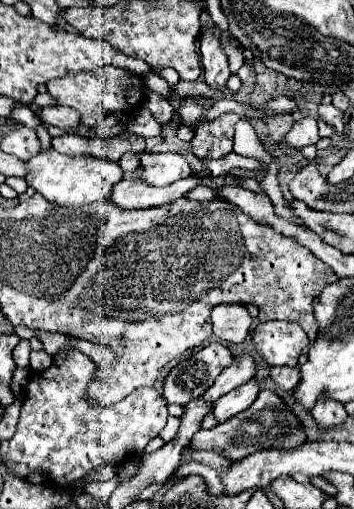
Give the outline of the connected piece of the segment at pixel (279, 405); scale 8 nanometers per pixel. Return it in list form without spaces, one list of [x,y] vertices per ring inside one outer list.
[[[266,388],[260,390],[256,402],[248,410],[232,416],[230,420],[218,424],[212,430],[198,430],[194,434],[192,448],[214,450],[220,456],[226,456],[226,460],[236,462],[258,450],[266,450],[266,448],[290,450],[290,448],[298,448],[304,442],[306,442],[306,432],[302,428],[302,422],[292,414],[292,410],[282,402],[282,398],[274,390]]]

